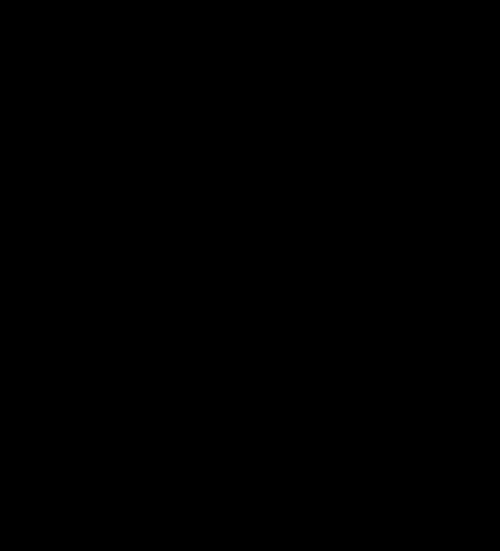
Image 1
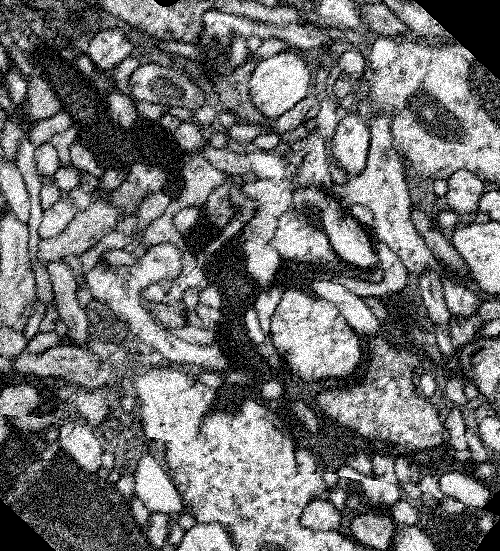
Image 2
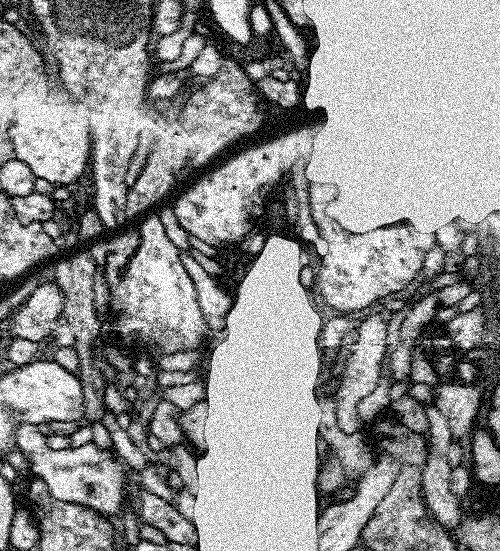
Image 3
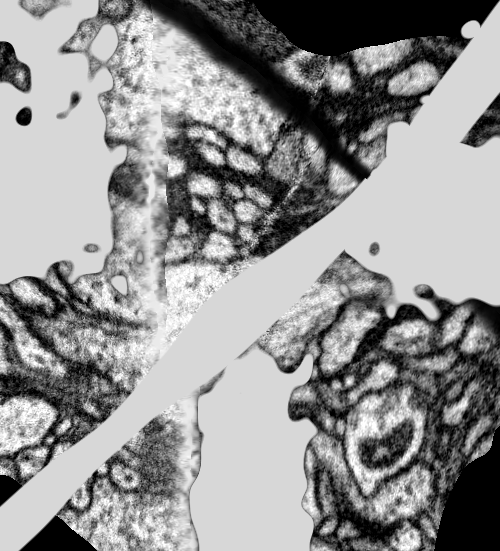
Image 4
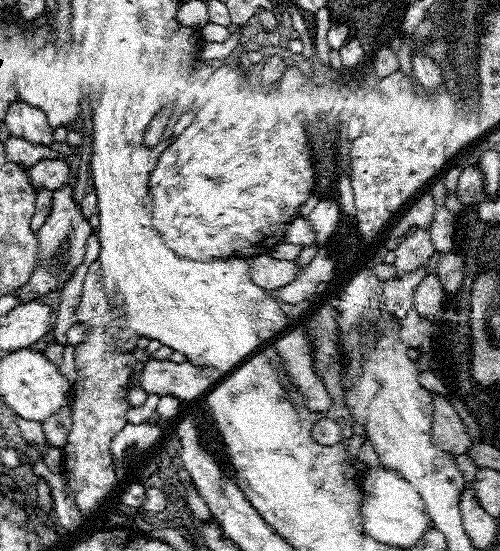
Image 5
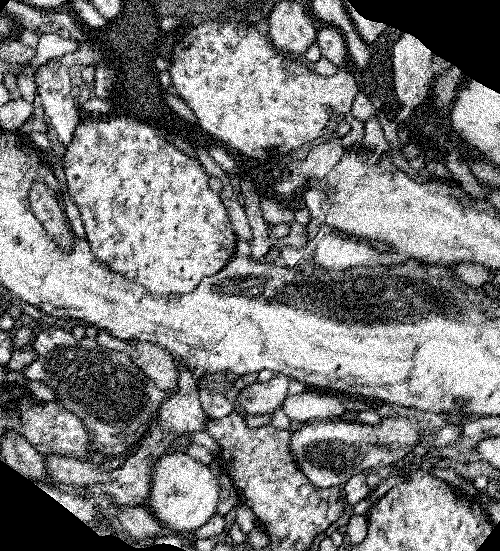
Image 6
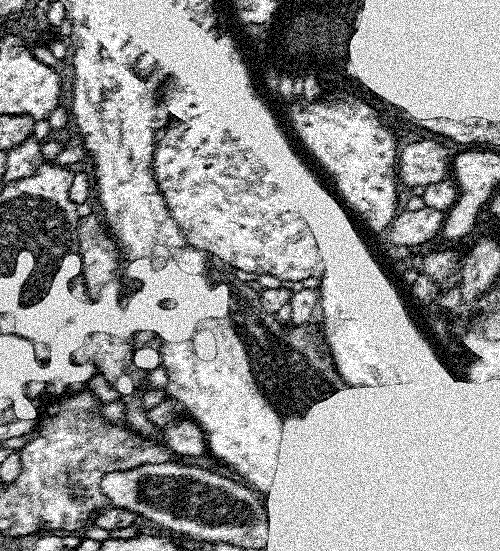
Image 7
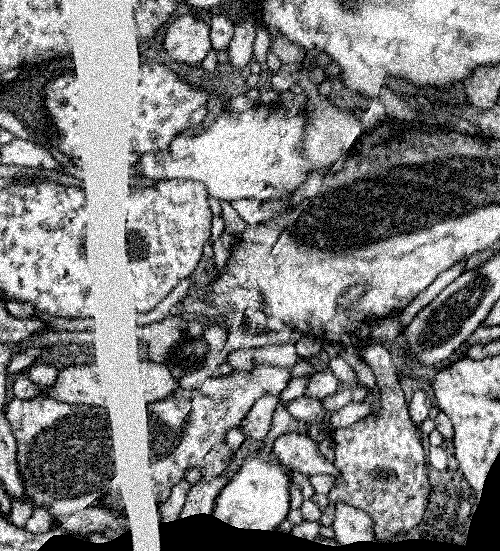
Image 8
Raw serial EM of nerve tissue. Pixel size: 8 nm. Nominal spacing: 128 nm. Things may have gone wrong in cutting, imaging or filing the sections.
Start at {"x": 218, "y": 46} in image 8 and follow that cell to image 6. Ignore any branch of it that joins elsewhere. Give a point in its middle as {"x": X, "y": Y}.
{"x": 331, "y": 39}

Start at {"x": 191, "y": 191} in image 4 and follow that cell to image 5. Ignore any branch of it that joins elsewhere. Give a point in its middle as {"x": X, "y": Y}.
{"x": 300, "y": 234}

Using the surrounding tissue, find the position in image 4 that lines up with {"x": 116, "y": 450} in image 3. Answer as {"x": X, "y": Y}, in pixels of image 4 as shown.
{"x": 364, "y": 403}

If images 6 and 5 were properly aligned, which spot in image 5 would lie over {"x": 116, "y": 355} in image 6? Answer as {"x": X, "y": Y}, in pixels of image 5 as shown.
{"x": 91, "y": 246}

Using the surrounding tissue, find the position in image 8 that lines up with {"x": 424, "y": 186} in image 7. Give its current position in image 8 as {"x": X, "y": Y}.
{"x": 212, "y": 38}

